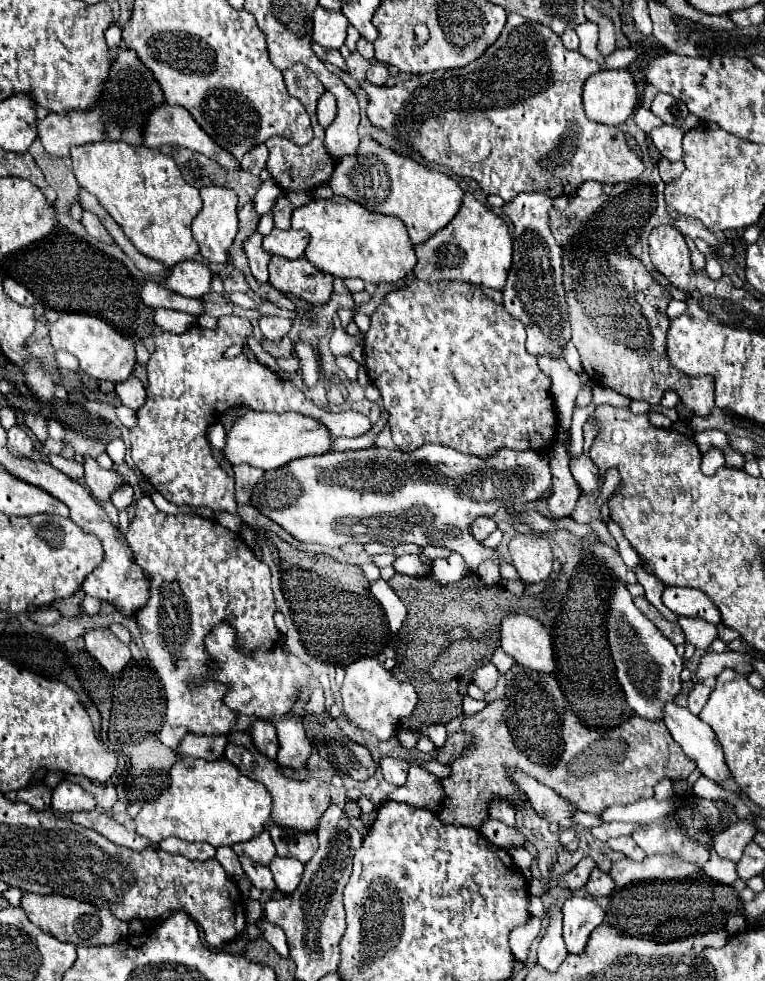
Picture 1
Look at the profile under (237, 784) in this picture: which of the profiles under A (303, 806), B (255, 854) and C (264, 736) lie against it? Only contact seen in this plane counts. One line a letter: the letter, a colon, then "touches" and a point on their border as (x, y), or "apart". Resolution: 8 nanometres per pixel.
A: touches (256, 781)
B: touches (250, 839)
C: apart

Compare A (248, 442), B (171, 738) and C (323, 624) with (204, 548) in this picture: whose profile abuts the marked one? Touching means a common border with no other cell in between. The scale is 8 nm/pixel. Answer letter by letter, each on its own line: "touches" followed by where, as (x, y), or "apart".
A: apart
B: touches (176, 727)
C: touches (274, 600)

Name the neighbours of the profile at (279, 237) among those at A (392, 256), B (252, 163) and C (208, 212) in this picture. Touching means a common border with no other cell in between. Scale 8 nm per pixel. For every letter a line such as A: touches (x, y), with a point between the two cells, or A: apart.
A: touches (308, 235)
B: apart
C: apart

